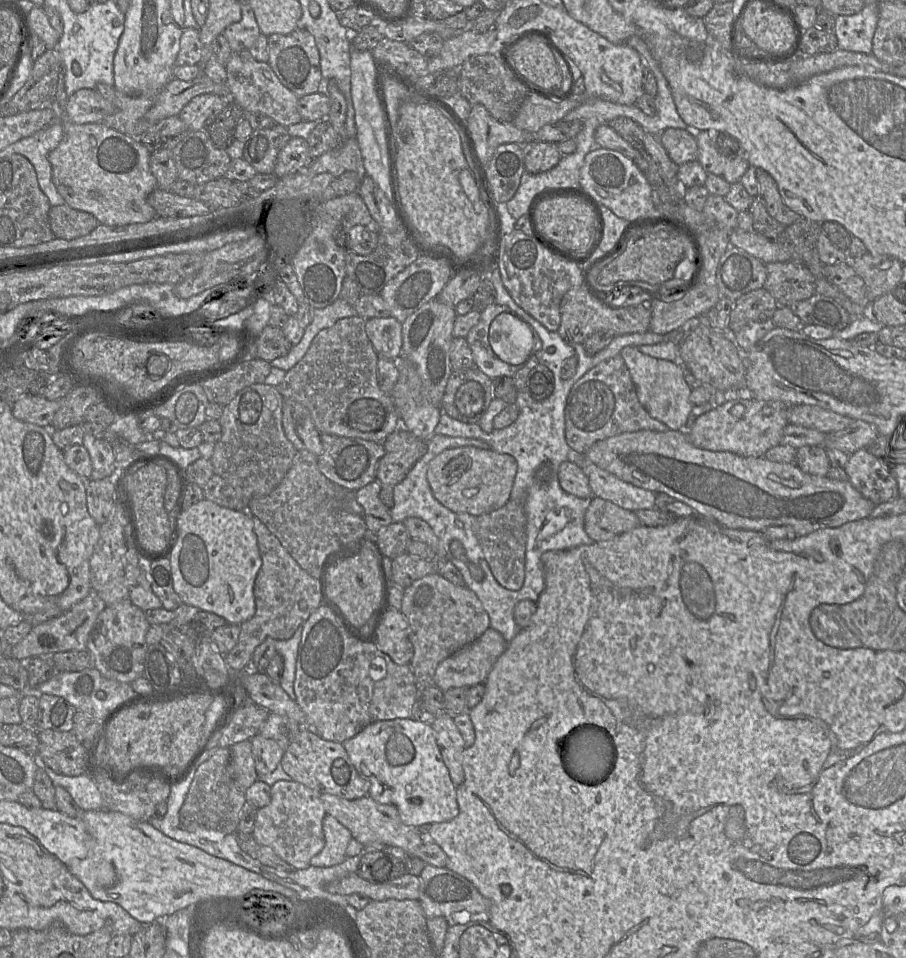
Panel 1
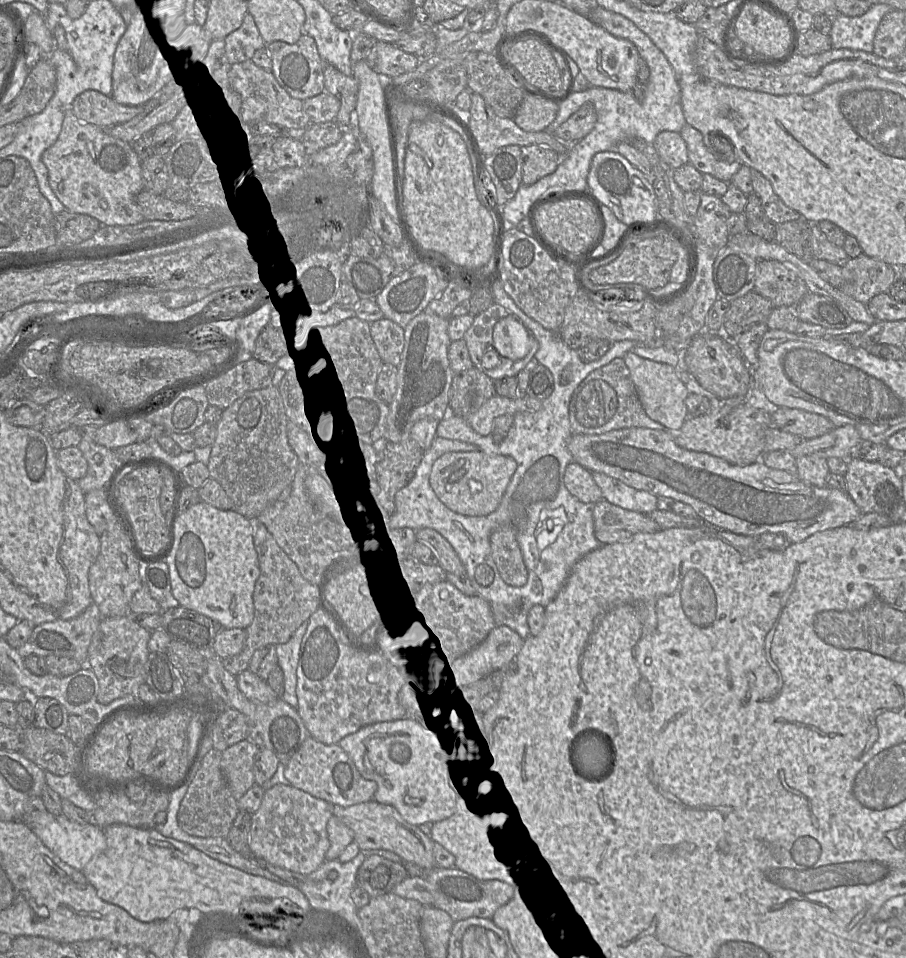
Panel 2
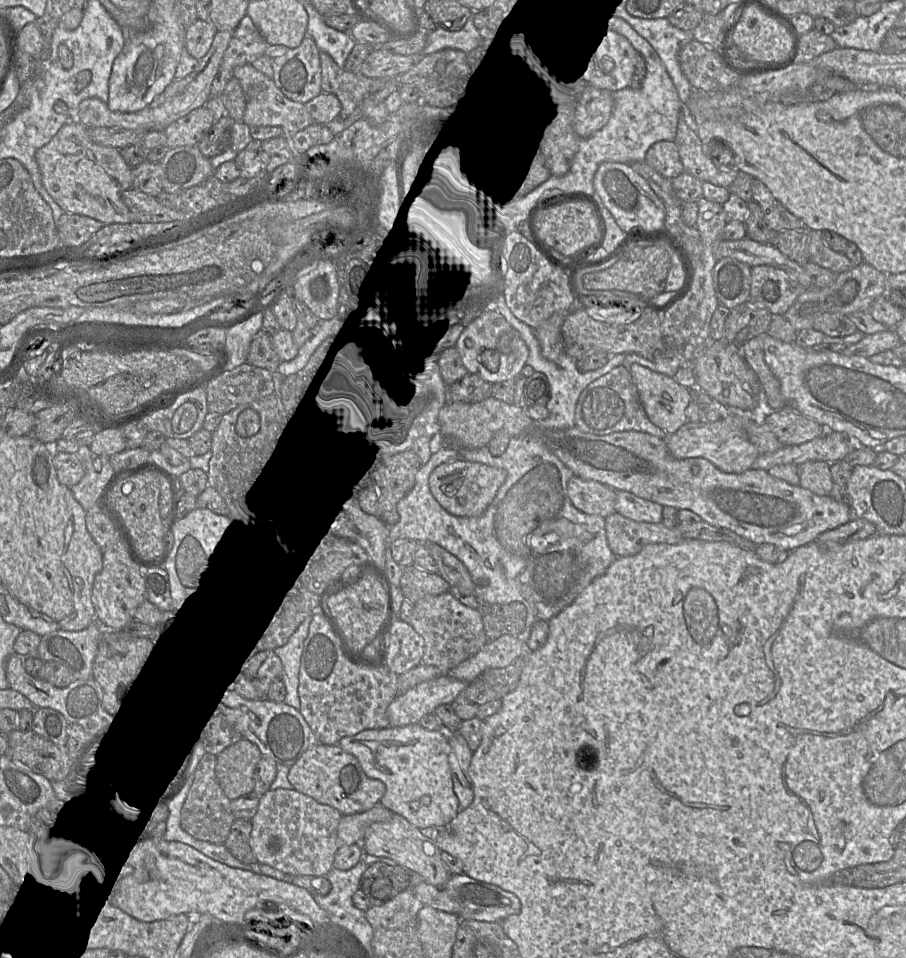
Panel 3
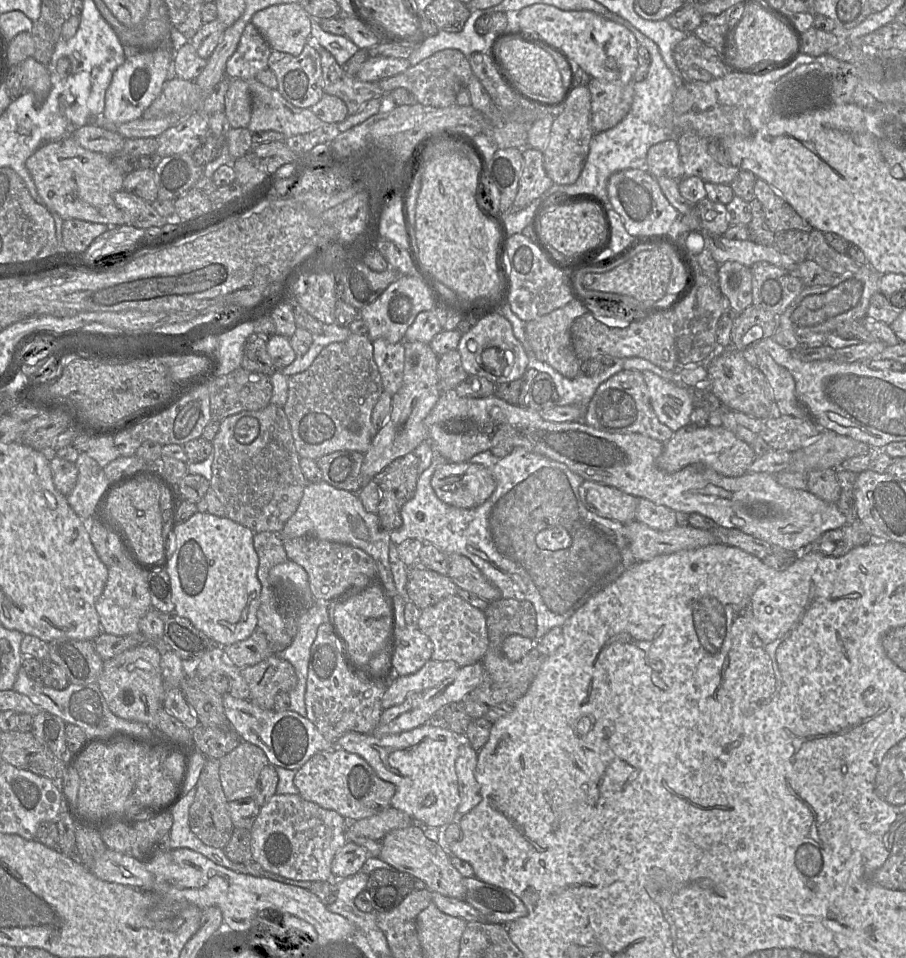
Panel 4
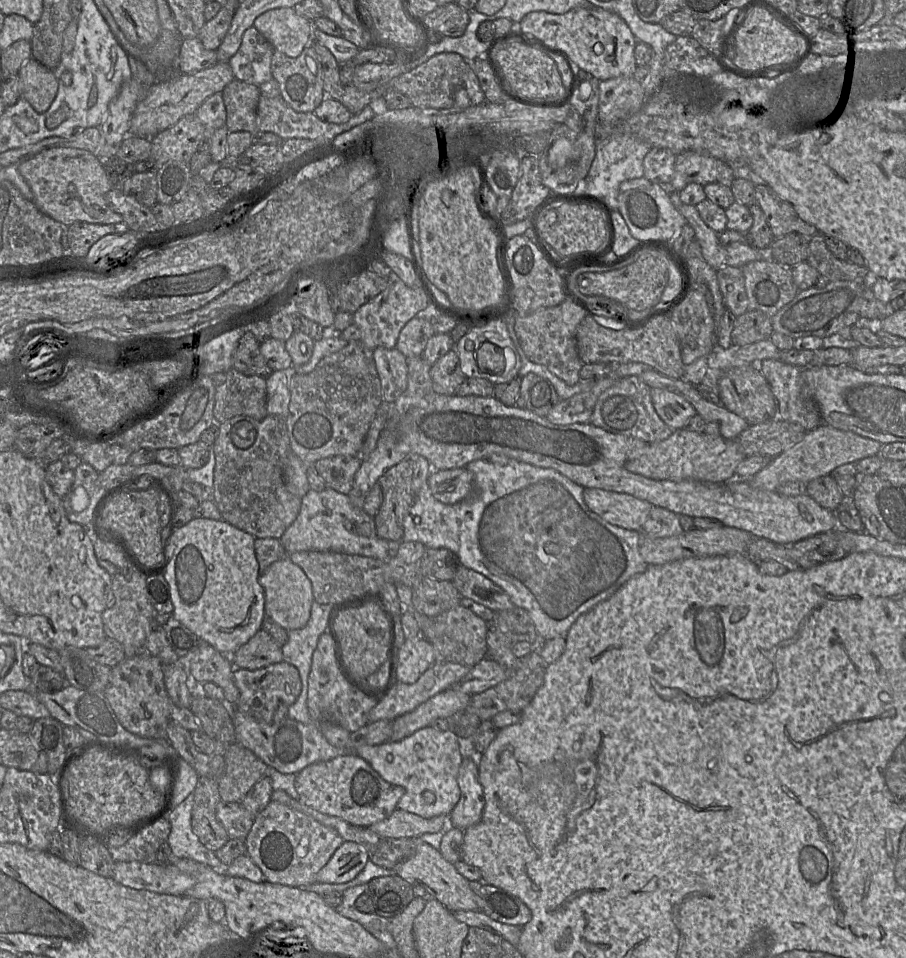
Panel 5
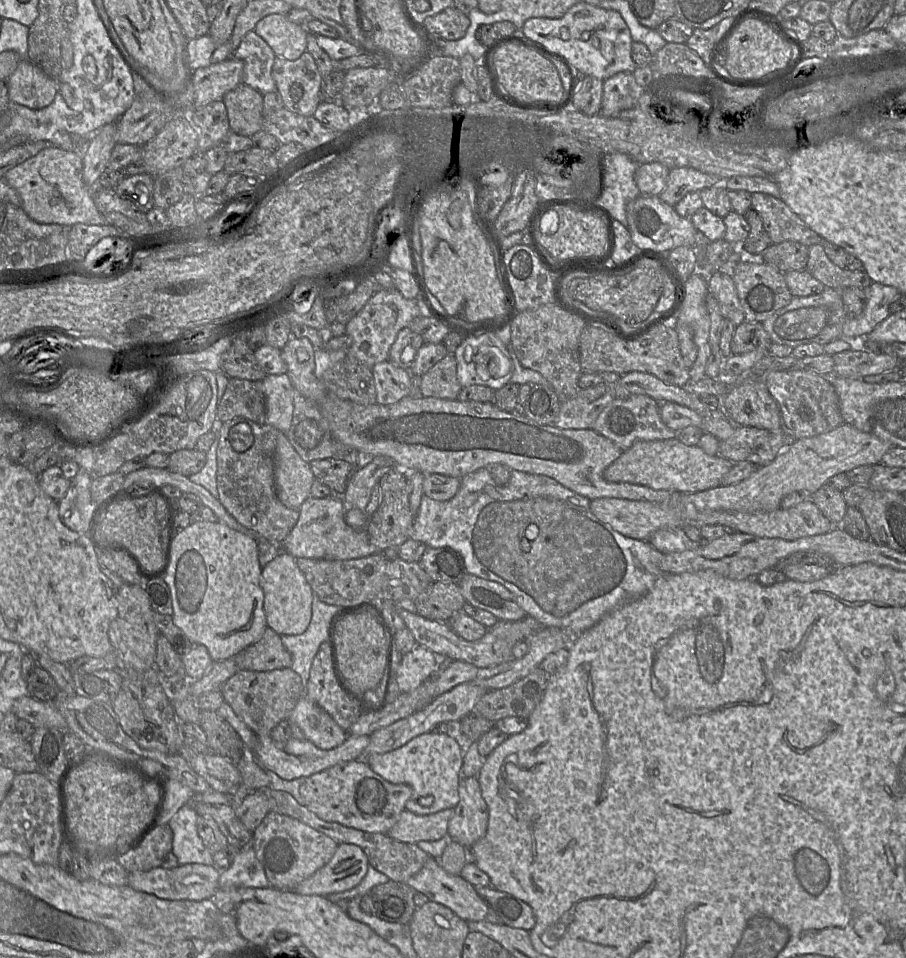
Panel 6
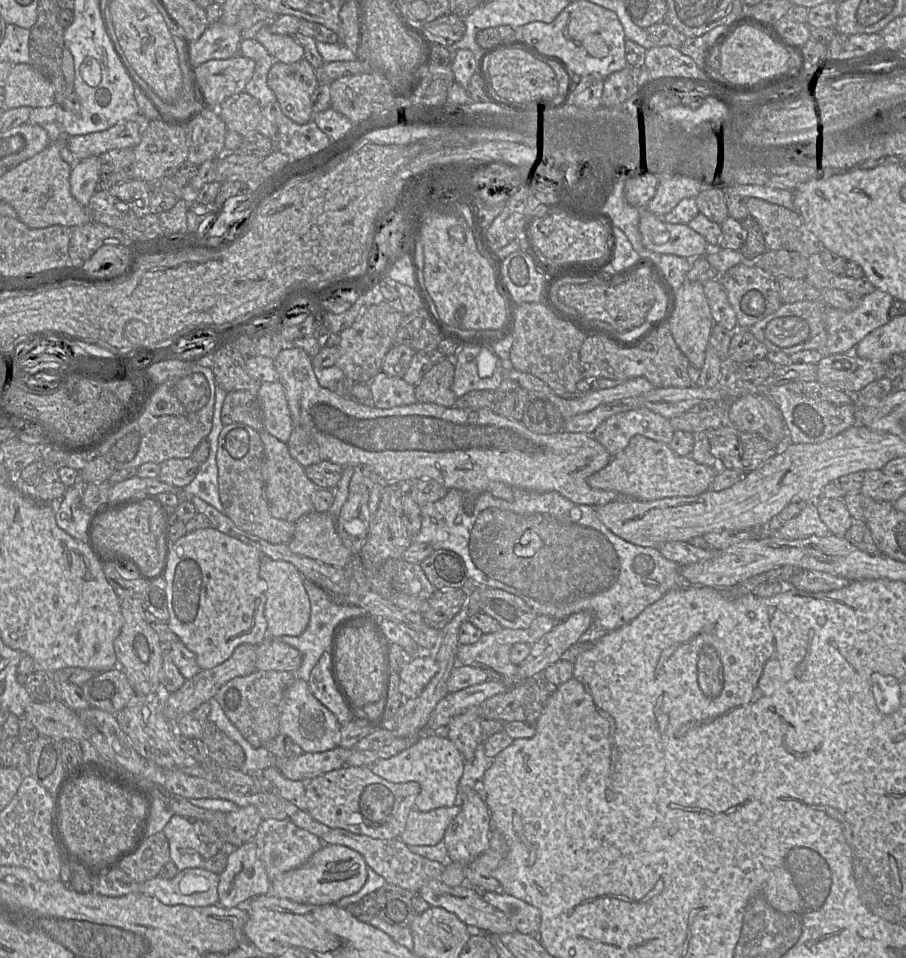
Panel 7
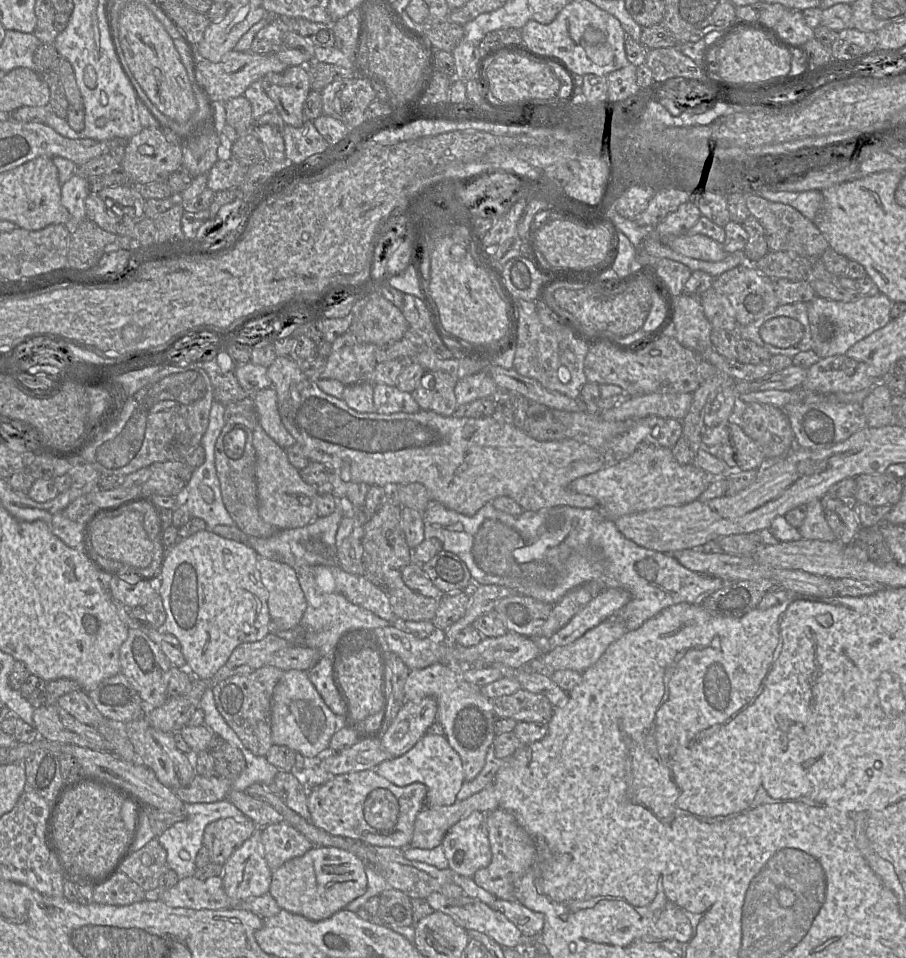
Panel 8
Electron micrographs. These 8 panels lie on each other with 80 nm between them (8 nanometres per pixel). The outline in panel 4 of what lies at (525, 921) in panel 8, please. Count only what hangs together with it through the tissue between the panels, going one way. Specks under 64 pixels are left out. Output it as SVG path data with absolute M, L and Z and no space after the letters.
M476 877L464 878L464 886L465 901L481 913L485 922L509 924L528 914L524 903L507 889Z

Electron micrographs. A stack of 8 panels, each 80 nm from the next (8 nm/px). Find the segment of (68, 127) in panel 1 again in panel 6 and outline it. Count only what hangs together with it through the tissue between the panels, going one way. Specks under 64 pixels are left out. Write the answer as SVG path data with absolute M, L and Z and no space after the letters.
M46 147L37 155L30 157L4 175L6 183L14 188L22 199L22 209L34 221L41 224L75 224L107 225L108 222L99 211L94 201L94 190L83 179L83 162L80 150L67 151L59 147Z

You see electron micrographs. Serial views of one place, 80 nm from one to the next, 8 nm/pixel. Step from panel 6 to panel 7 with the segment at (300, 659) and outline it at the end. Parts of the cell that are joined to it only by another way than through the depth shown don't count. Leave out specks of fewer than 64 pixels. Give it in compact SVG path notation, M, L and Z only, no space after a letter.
M305 578L303 580L303 585L308 594L311 607L309 623L301 635L281 636L278 639L300 652L302 662L295 675L308 682L311 670L317 664L322 654L326 651L329 652L336 637L337 630L343 623L352 620L366 620L377 625L380 622L380 619L367 614L361 607L348 604L337 604L328 592L315 585L309 579Z

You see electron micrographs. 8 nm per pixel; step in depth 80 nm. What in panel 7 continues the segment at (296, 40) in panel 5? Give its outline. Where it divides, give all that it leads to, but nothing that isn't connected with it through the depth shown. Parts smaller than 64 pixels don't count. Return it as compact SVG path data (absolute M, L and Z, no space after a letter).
M269 24L258 31L255 40L268 51L275 62L291 64L304 58L303 47L293 36L273 33Z

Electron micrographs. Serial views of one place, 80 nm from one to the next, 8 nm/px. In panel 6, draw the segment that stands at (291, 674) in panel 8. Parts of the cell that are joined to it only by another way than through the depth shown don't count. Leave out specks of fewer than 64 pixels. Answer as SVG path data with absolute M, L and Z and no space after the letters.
M306 696L298 699L288 719L299 727L304 739L323 750L335 748L348 736L327 712Z

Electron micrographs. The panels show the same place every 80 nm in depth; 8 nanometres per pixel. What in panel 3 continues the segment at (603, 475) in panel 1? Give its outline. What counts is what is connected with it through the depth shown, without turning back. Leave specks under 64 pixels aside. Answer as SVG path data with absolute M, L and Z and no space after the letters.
M616 491L616 512L638 522L662 523L663 506L640 498L630 492Z

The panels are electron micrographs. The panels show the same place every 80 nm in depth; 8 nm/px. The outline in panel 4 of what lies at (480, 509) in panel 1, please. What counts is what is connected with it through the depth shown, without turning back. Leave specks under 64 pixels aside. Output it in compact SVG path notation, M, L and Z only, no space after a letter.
M446 462L433 474L431 487L440 501L456 508L471 509L492 495L496 481L480 464Z

